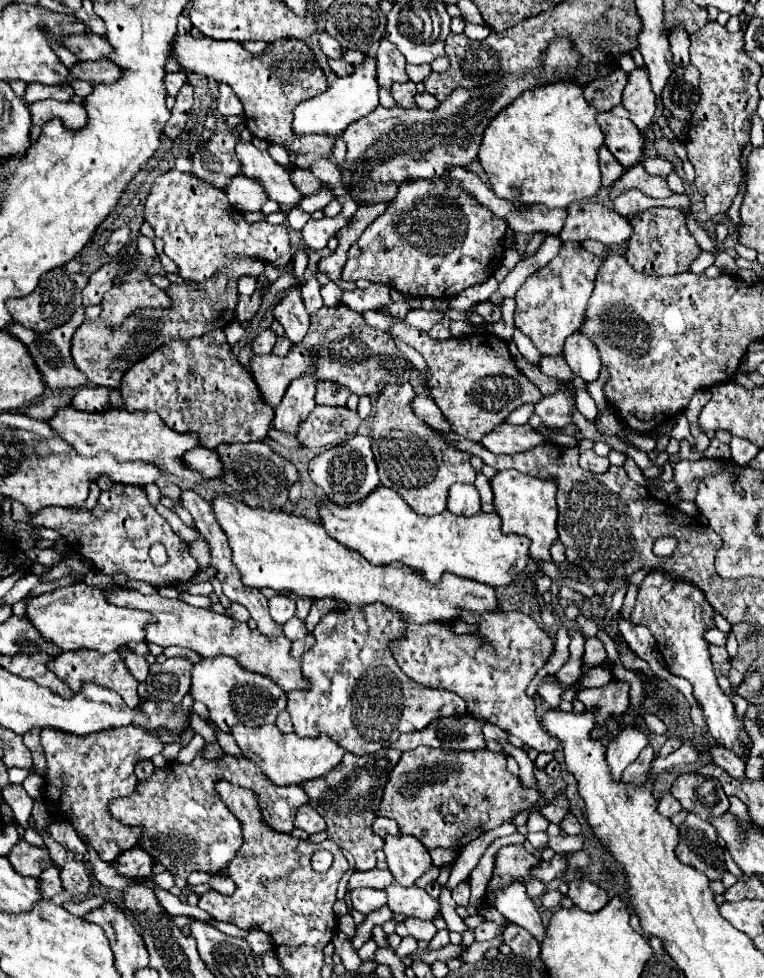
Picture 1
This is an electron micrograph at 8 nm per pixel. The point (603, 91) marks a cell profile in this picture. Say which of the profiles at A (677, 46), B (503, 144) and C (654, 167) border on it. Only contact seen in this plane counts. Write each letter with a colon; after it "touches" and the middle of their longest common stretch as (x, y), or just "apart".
A: apart
B: touches (588, 101)
C: apart

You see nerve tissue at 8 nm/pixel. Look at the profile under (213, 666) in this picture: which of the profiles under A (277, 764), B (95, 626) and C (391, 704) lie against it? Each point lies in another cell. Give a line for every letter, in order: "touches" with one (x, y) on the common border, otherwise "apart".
A: touches (250, 726)
B: apart
C: touches (287, 700)

